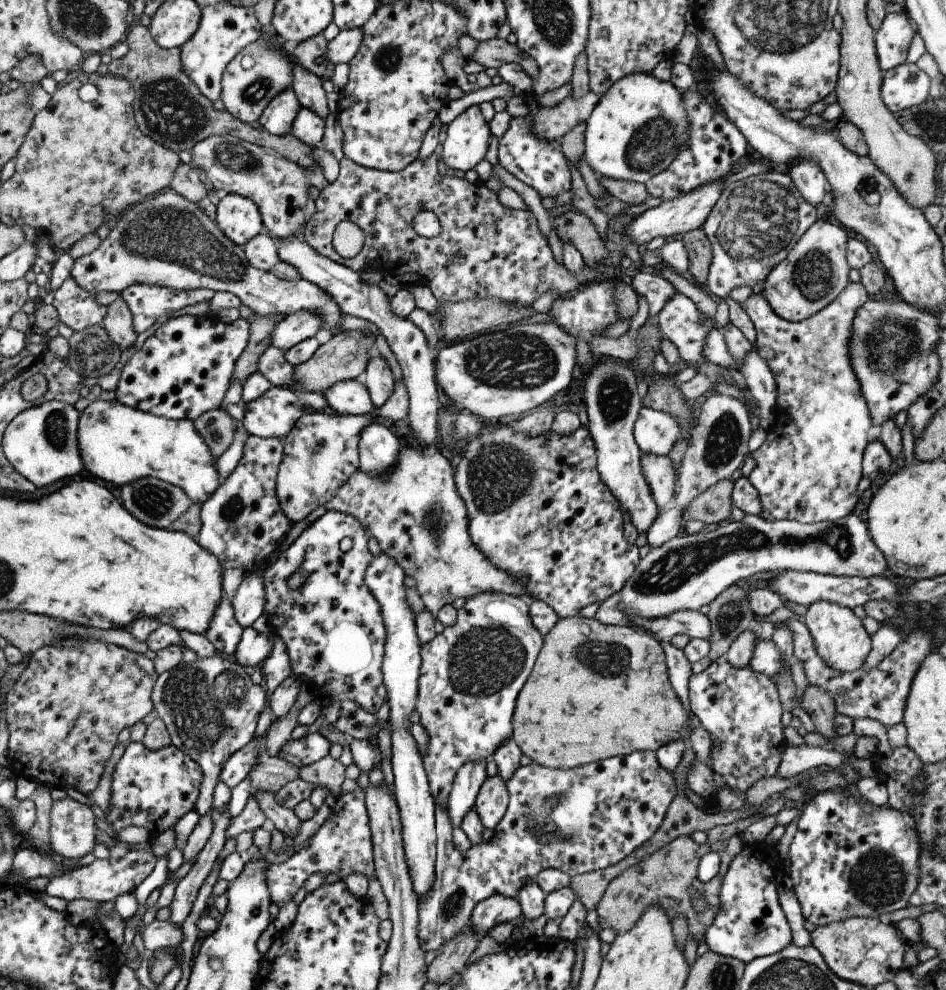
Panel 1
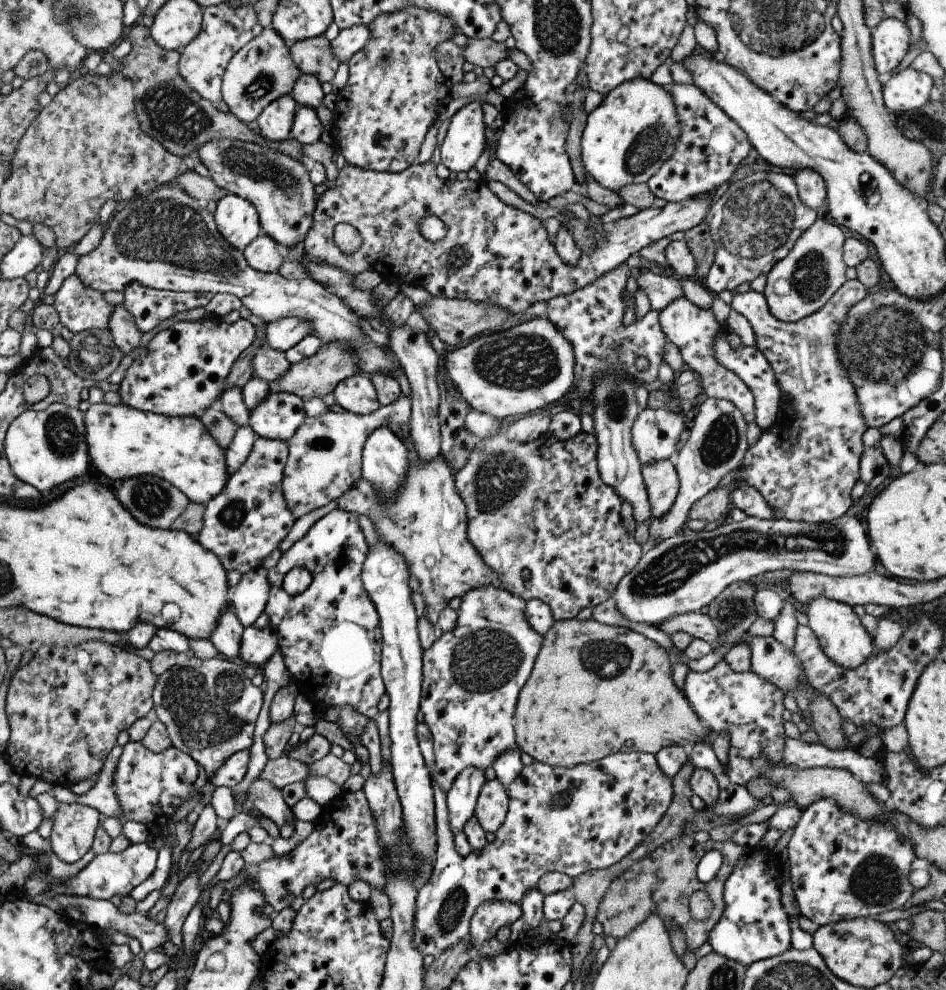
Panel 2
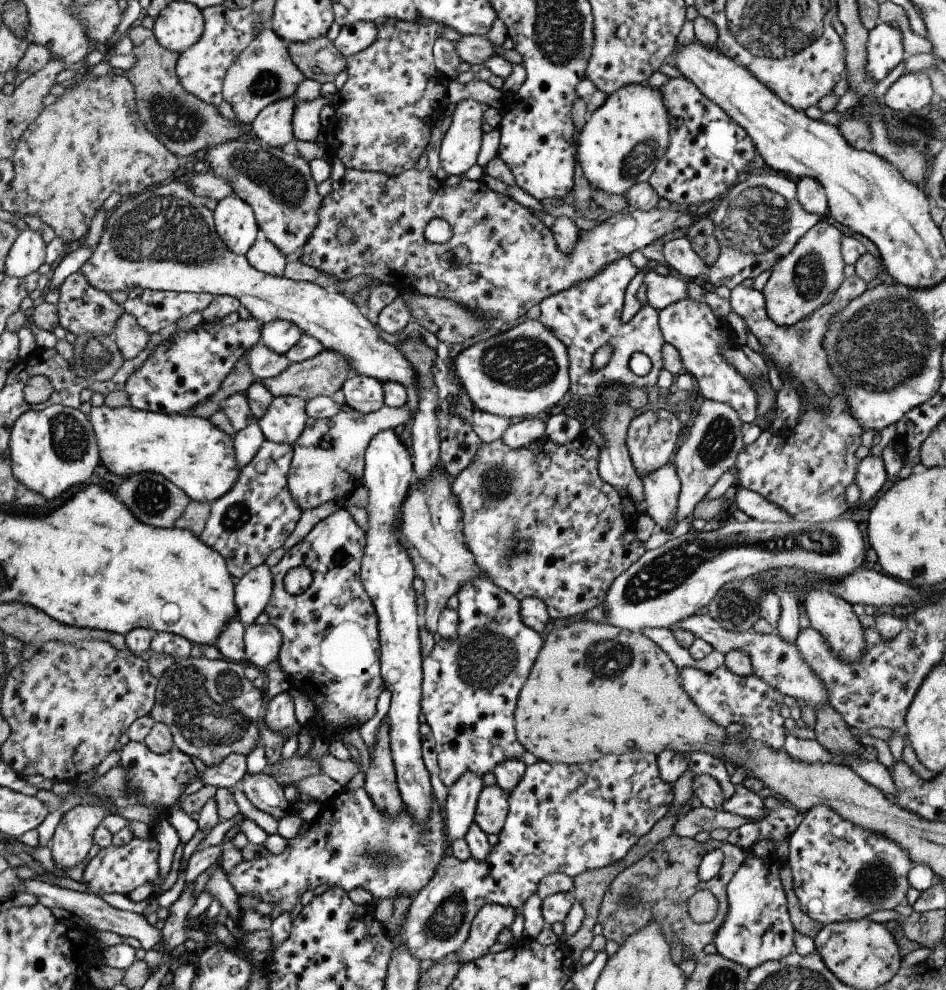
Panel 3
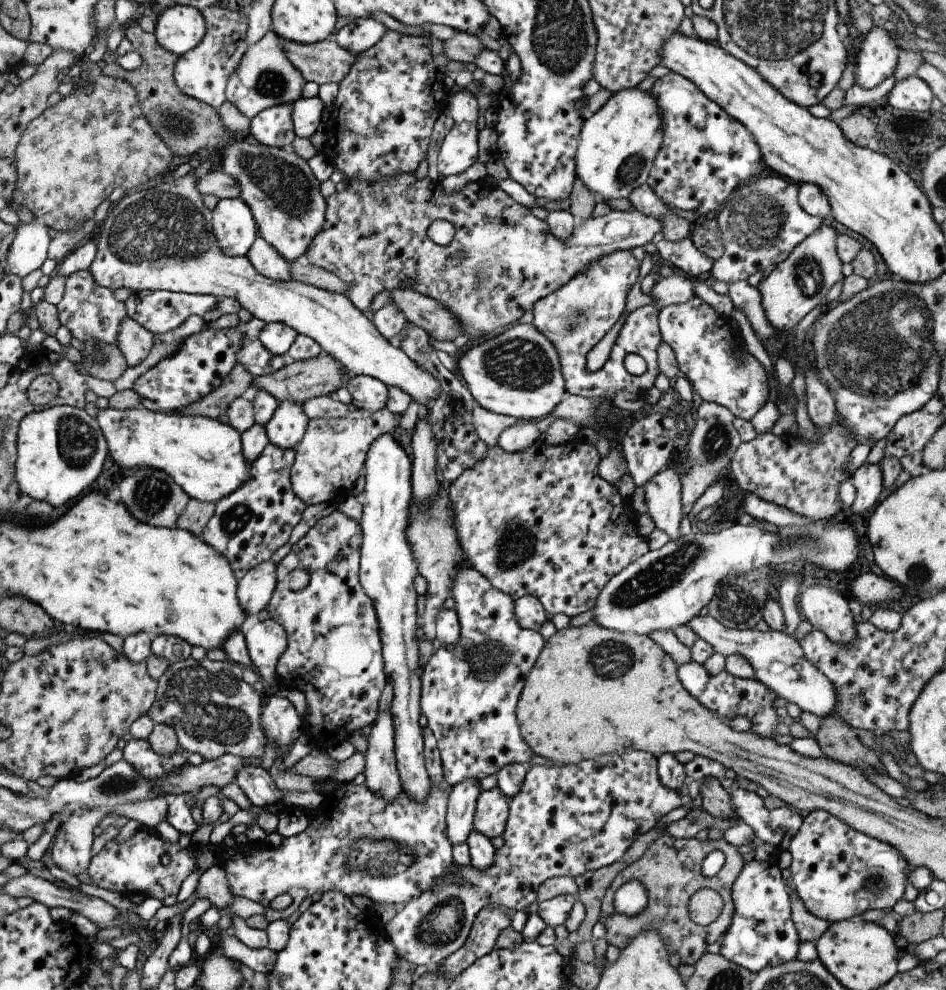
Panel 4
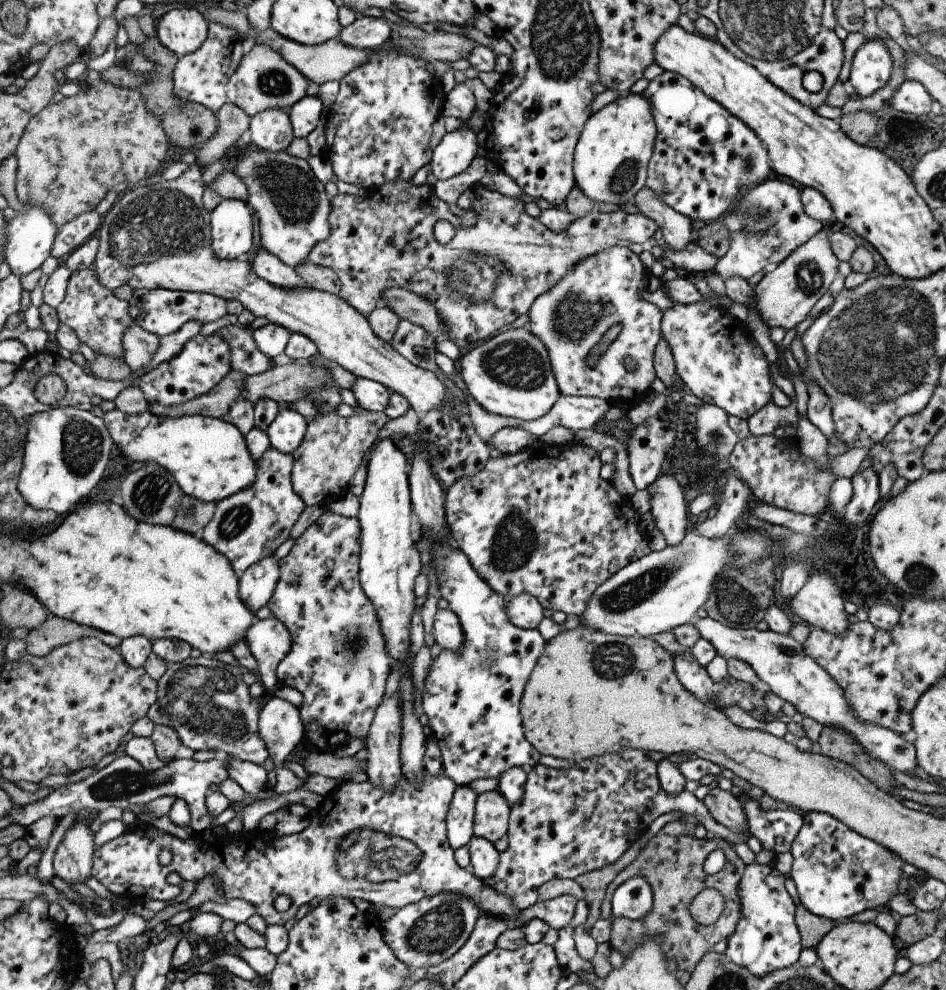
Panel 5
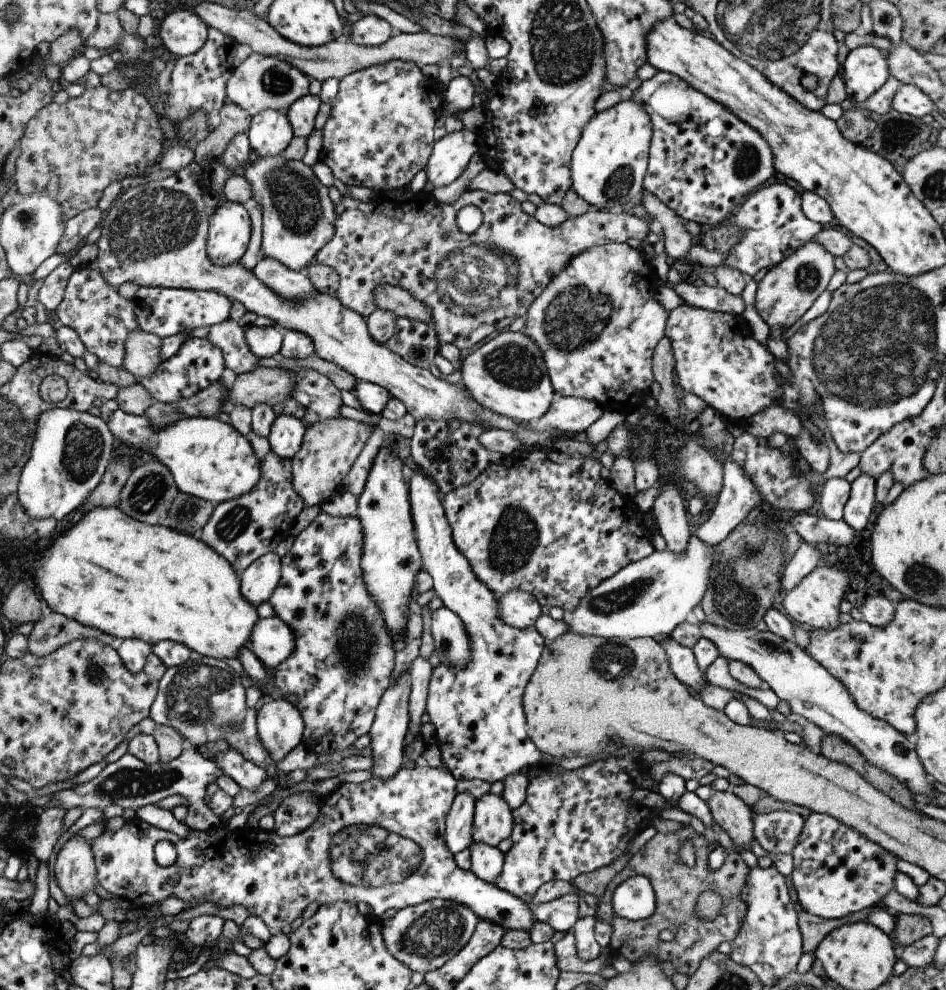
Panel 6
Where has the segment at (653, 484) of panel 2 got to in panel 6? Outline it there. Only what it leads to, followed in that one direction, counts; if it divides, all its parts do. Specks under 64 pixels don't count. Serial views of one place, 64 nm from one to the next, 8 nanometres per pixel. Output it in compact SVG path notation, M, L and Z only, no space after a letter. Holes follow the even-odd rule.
M657 484L657 487L658 496L651 509L655 526L664 537L667 549L674 554L682 554L688 546L691 534L684 498L674 484Z

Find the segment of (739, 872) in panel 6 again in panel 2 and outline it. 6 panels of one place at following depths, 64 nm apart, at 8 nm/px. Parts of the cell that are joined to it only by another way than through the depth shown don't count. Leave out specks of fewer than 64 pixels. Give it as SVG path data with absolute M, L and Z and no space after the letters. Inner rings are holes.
M686 834L675 836L670 842L658 846L654 852L635 862L608 886L597 914L597 920L603 926L603 936L624 938L650 914L658 914L658 916L662 916L666 930L680 928L684 932L688 950L696 953L702 944L708 942L710 930L721 919L722 912L724 912L724 884L726 878L734 870L738 858L742 857L744 850L732 839L722 842L709 839L704 843L698 843L694 841L692 835ZM712 849L722 853L724 862L722 862L722 868L716 878L703 883L698 880L697 866L702 857ZM693 890L706 892L712 900L712 912L706 920L694 920L690 914L689 895Z

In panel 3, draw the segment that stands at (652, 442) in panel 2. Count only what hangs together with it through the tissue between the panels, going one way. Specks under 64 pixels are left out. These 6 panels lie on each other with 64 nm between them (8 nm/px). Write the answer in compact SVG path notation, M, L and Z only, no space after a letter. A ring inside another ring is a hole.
M662 405L659 407L648 406L639 411L630 423L628 438L626 438L634 470L642 476L646 472L654 472L660 466L671 462L677 452L679 445L676 442L678 442L680 430L684 424L684 417L676 416Z

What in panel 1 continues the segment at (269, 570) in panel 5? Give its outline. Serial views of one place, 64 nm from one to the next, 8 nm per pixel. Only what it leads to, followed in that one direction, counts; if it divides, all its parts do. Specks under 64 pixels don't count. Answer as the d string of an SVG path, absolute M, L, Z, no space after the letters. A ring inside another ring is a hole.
M247 573L236 594L231 598L234 614L243 629L252 627L264 613L264 579L258 573Z

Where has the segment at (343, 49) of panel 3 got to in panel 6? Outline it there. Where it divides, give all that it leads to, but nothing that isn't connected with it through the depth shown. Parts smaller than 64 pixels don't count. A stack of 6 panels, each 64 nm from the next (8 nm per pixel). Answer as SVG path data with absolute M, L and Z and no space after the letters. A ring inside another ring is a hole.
M365 15L351 24L352 31L348 41L362 46L380 46L384 44L393 34L395 29L385 20L377 15Z

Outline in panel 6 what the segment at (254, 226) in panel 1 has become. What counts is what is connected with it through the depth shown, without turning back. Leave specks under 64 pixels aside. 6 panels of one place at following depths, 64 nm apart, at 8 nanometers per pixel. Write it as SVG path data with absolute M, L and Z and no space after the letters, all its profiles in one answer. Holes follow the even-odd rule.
M226 200L210 217L206 252L215 268L240 262L248 248L252 226L244 206Z

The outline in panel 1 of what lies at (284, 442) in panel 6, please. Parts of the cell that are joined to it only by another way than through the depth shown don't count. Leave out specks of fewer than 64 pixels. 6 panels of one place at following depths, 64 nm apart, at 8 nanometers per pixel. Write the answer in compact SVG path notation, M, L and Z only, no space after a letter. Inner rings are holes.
M270 387L261 398L244 404L242 423L250 435L283 440L304 409L293 389Z

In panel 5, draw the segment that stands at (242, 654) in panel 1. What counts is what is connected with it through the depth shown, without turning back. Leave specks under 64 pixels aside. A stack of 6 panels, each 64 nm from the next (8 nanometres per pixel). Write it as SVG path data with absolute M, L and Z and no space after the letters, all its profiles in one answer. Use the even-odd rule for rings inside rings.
M276 617L259 619L250 625L244 636L254 660L258 662L258 681L268 693L278 687L276 667L290 652L291 634Z

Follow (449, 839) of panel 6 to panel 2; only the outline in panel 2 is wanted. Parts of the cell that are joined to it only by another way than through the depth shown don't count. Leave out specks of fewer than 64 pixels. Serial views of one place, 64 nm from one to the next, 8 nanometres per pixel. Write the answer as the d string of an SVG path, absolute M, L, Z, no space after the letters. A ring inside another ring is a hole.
M476 767L465 768L456 776L447 792L449 824L453 834L460 832L466 822L475 816L477 798L486 780L484 770Z

